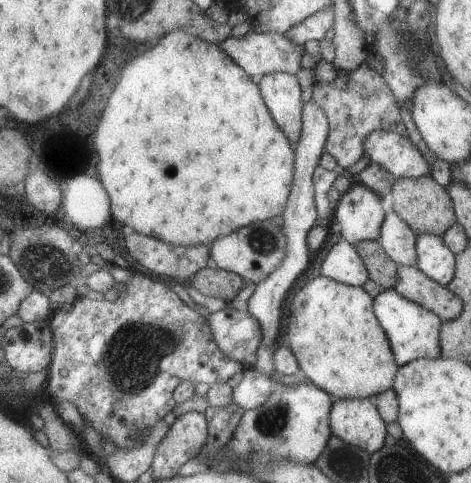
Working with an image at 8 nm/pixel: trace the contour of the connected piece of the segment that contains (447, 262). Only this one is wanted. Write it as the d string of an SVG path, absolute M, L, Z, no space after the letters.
M422 234L417 236L415 243L417 249L417 266L429 278L447 286L455 272L455 253L446 245L440 236L434 234Z

